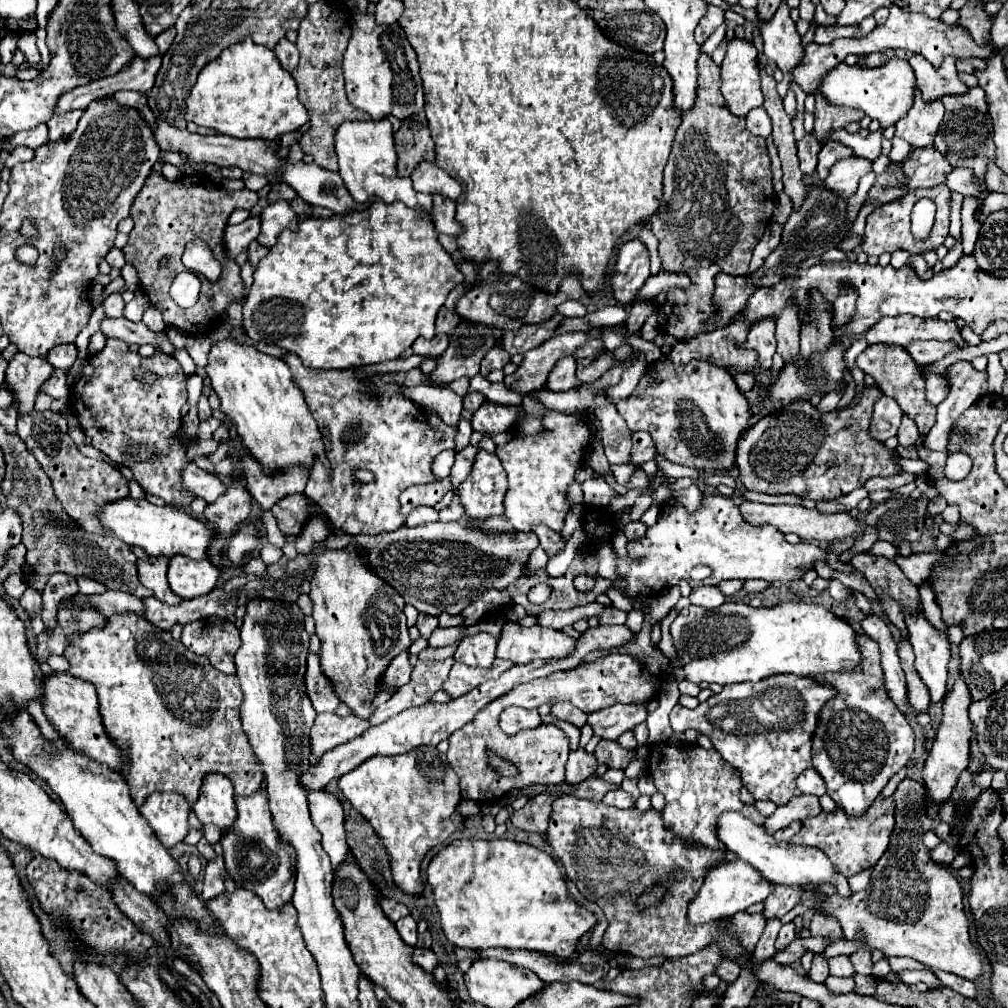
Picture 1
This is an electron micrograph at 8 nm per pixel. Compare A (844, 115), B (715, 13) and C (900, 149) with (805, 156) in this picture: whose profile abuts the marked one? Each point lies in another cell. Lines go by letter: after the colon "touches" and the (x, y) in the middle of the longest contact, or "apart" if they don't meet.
A: touches (816, 138)
B: apart
C: apart

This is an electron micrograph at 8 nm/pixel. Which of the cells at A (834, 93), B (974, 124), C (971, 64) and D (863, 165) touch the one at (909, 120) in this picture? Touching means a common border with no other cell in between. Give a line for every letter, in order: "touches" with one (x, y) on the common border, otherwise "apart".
A: touches (909, 107)
B: touches (941, 120)
C: apart
D: apart

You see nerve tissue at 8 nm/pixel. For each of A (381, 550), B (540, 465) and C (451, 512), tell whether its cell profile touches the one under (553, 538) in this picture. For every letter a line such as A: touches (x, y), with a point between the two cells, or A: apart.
A: touches (537, 536)
B: touches (546, 526)
C: apart

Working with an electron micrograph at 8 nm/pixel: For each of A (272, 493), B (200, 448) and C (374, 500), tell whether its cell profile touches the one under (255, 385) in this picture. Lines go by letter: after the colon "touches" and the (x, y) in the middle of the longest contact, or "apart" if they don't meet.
A: touches (275, 472)
B: apart
C: touches (308, 409)

